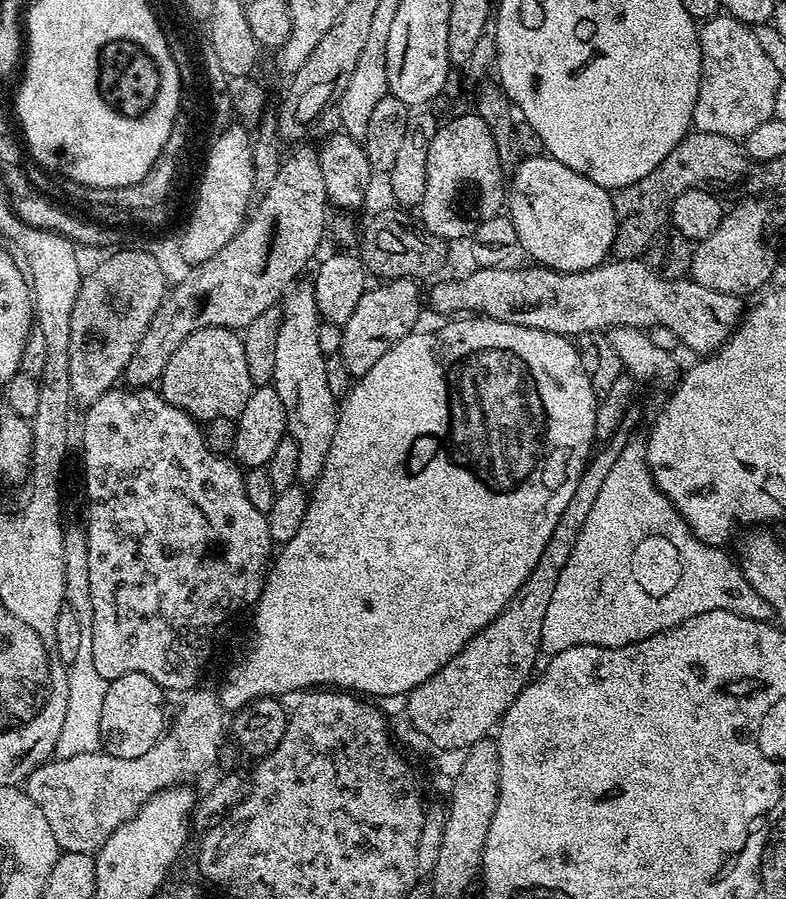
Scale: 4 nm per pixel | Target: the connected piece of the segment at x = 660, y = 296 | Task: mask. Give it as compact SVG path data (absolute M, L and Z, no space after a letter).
M643 259L618 260L588 268L584 272L554 272L539 267L510 268L499 266L479 269L476 273L460 279L444 278L441 284L432 288L432 308L436 312L456 312L452 314L479 314L490 320L501 320L511 324L521 324L527 328L537 328L553 332L559 336L579 338L585 332L598 332L617 326L653 330L661 324L668 332L673 332L686 347L696 354L716 352L736 331L746 312L746 304L741 297L722 294L697 284L691 279L663 280L648 269Z

